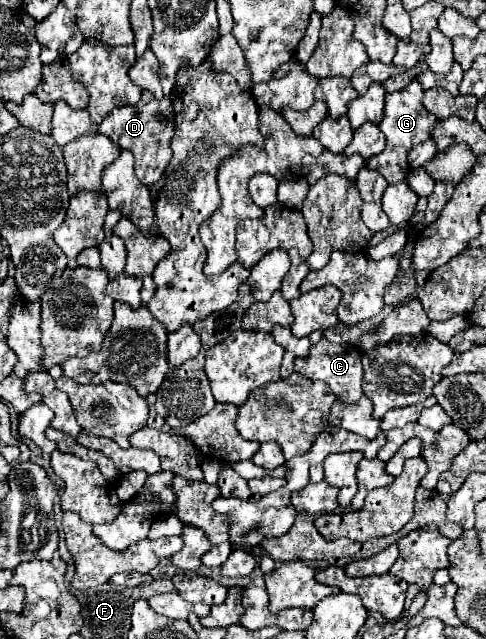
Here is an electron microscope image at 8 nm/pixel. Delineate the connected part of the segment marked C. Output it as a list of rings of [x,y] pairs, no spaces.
[[[320,339],[316,345],[312,345],[308,357],[300,357],[294,361],[294,371],[300,373],[302,377],[308,377],[308,379],[318,379],[318,381],[324,381],[332,391],[334,395],[340,399],[340,401],[358,401],[362,397],[362,351],[354,345],[332,345],[328,339]]]

